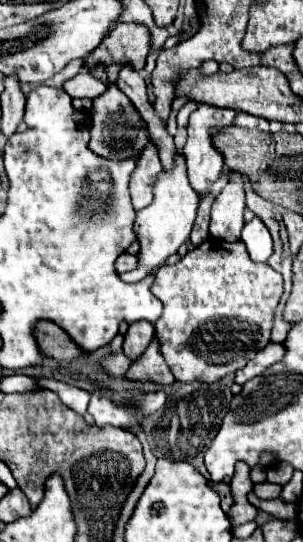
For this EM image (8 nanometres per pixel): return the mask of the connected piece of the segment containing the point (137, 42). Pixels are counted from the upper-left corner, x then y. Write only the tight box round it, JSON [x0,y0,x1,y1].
[85,24,149,84]

